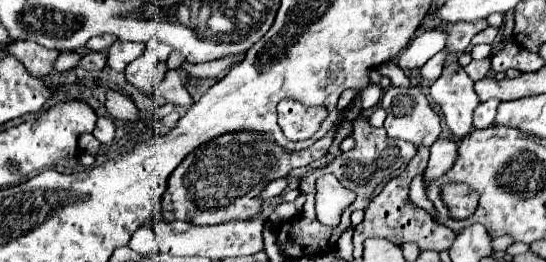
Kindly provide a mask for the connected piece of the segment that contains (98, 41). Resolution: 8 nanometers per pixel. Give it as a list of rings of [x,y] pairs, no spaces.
[[[106,34],[106,36],[94,36],[94,38],[90,38],[90,40],[86,42],[86,48],[92,50],[92,52],[100,52],[100,50],[104,50],[104,48],[110,48],[114,40],[116,40],[116,38],[110,38],[110,34]]]

